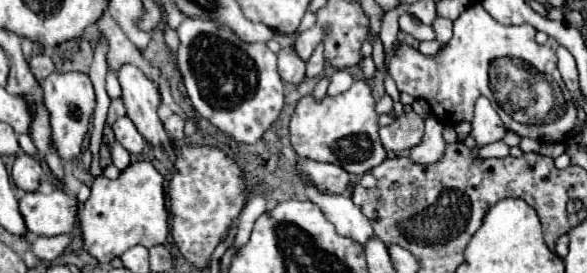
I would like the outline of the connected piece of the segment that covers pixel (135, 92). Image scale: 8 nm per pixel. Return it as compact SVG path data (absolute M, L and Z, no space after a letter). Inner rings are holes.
M124 65L118 69L118 81L122 85L122 101L126 115L132 119L140 135L156 147L170 147L170 135L166 133L160 117L160 91L158 83L148 79L138 67Z

